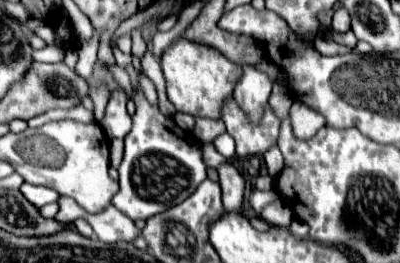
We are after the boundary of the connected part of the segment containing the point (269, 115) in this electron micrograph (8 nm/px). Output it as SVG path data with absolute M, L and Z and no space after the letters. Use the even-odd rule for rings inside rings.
M228 99L222 109L222 121L226 123L228 135L232 135L236 141L238 157L266 153L266 149L270 149L278 141L280 121L270 107L266 107L266 113L258 125L250 125L246 121L246 115L238 109L236 101Z

